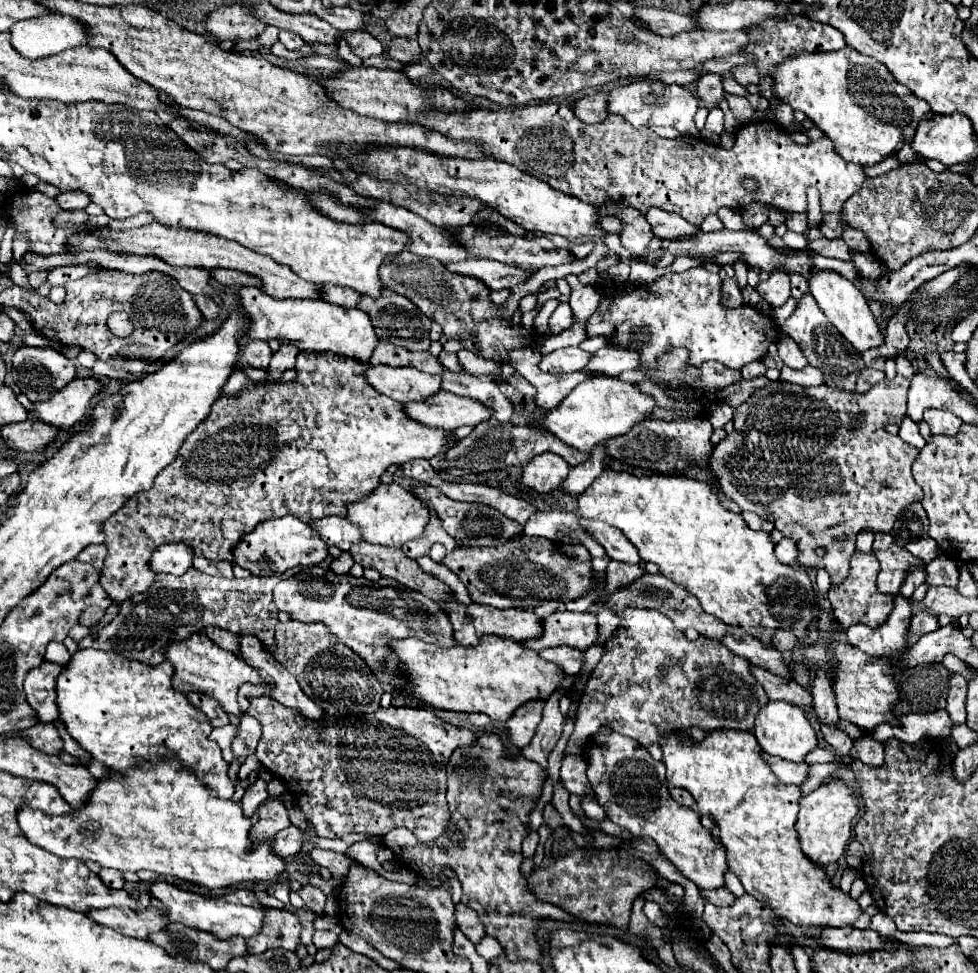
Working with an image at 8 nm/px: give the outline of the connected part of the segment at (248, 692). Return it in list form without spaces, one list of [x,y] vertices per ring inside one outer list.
[[[267,677],[267,683],[263,685],[253,685],[250,683],[243,684],[238,692],[237,700],[240,707],[240,710],[243,713],[247,712],[247,709],[250,706],[250,701],[248,698],[257,697],[261,695],[270,695],[272,689],[272,680],[270,677]]]

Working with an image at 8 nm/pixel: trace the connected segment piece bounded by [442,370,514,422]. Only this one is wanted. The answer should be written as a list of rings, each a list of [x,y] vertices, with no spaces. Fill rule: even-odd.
[[[444,370],[442,388],[446,392],[454,392],[458,396],[470,396],[470,398],[480,400],[482,404],[486,404],[492,410],[492,418],[496,418],[498,422],[508,422],[514,412],[512,402],[500,392],[498,384],[484,376],[478,378],[478,376],[470,376],[470,374],[454,374],[452,370]]]

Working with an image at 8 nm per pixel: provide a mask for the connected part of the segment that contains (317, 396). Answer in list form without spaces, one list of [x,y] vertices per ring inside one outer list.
[[[304,350],[300,352],[300,362],[296,362],[296,380],[292,382],[258,382],[254,384],[250,390],[242,390],[238,394],[232,396],[220,396],[218,402],[212,406],[212,412],[208,414],[206,420],[202,420],[196,430],[192,434],[186,436],[184,444],[178,450],[178,456],[172,464],[168,464],[162,474],[158,474],[154,478],[154,486],[146,492],[138,492],[134,494],[134,498],[130,498],[126,502],[126,506],[122,506],[122,510],[118,510],[110,520],[106,520],[104,526],[104,534],[106,534],[106,546],[108,546],[108,556],[104,560],[104,570],[102,570],[102,588],[106,590],[106,594],[114,600],[114,602],[124,602],[130,596],[144,592],[150,588],[150,584],[154,582],[154,572],[150,570],[150,556],[152,552],[168,542],[188,542],[194,546],[196,554],[202,554],[210,560],[230,560],[230,550],[234,548],[234,542],[238,542],[238,538],[242,538],[242,534],[248,534],[250,530],[254,530],[254,526],[258,522],[270,520],[270,518],[282,518],[286,514],[302,518],[302,522],[310,524],[314,518],[324,518],[324,516],[344,516],[346,502],[354,502],[358,498],[364,498],[370,490],[374,490],[376,482],[380,480],[380,474],[390,466],[390,464],[404,464],[408,460],[414,458],[432,458],[436,454],[440,454],[442,446],[444,446],[444,436],[446,430],[438,430],[438,428],[428,428],[422,426],[414,420],[410,420],[404,412],[400,402],[394,402],[390,398],[386,398],[384,394],[378,394],[364,378],[362,378],[362,370],[364,366],[360,362],[354,362],[354,358],[342,358],[340,354],[330,354],[330,352],[310,352]]]

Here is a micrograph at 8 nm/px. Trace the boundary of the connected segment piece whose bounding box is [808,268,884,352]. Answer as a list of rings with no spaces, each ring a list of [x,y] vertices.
[[[814,268],[814,278],[810,278],[810,294],[814,296],[818,308],[826,314],[826,318],[838,328],[838,332],[858,350],[858,352],[866,352],[870,348],[878,348],[884,344],[884,336],[882,330],[876,322],[876,318],[872,316],[868,302],[864,300],[864,296],[860,294],[860,290],[848,282],[846,278],[842,278],[838,272],[832,270],[818,270]]]

